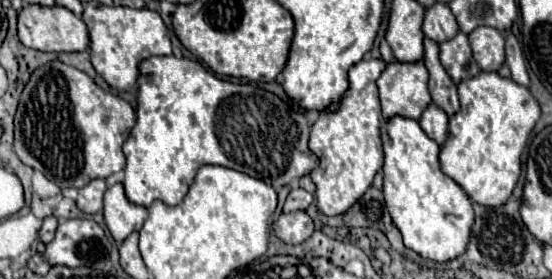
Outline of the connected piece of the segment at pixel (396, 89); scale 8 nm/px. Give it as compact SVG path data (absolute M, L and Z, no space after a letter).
M423 61L387 63L385 71L377 79L383 117L403 115L419 119L421 111L431 103L427 89L427 67Z

